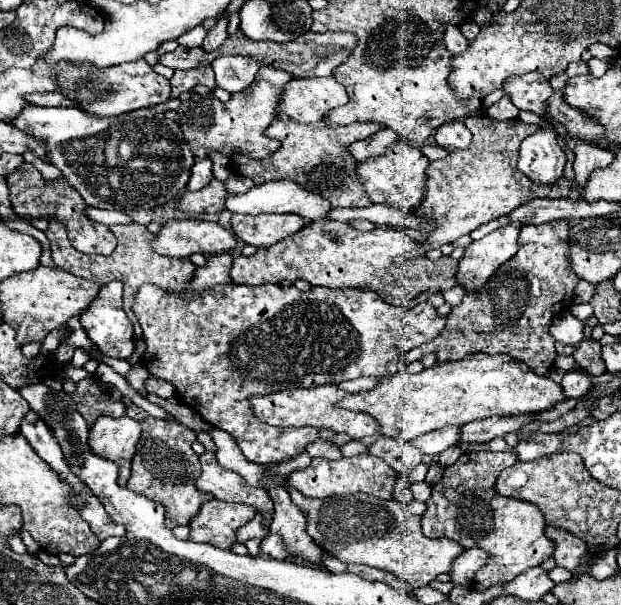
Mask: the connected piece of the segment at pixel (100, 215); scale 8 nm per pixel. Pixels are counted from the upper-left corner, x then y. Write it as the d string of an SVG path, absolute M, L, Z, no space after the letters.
M86 208L84 216L90 218L90 220L94 220L94 222L106 224L106 226L112 226L112 224L130 224L132 222L122 212L108 212L108 210L96 210L96 208Z

